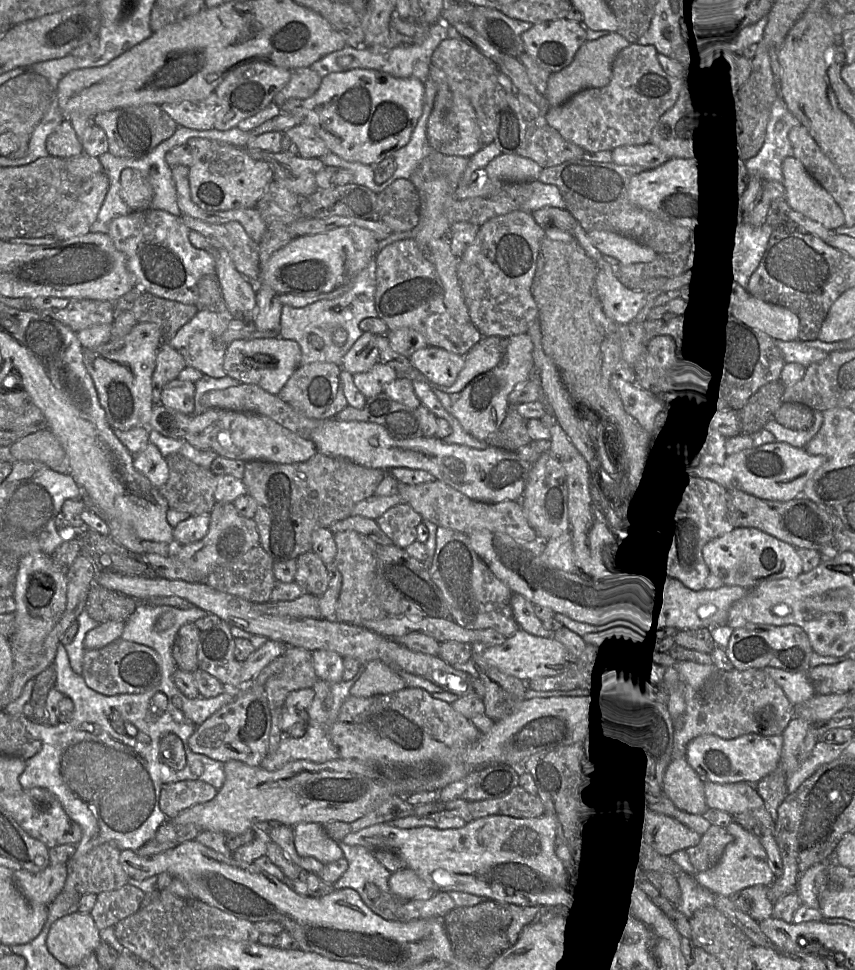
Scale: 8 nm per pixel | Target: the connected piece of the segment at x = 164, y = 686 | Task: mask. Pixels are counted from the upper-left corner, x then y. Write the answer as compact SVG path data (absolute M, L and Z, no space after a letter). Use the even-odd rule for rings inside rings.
M138 602L135 611L125 622L121 638L152 648L161 659L161 681L146 692L106 696L94 691L87 686L82 675L72 670L65 646L59 643L53 661L57 676L55 688L73 701L74 711L70 721L52 726L30 720L23 714L24 705L31 700L35 678L26 683L18 699L5 707L7 714L17 718L33 737L42 742L41 750L26 760L26 767L19 776L23 790L34 787L47 789L56 796L67 815L82 828L82 838L76 845L72 859L77 859L104 843L112 843L121 851L136 852L154 839L159 827L168 819L159 805L160 794L166 784L182 780L201 780L218 790L222 788L225 781L224 763L193 752L189 748L188 739L212 714L249 689L252 681L241 683L237 688L227 688L216 697L190 699L179 690L173 679L177 665L172 657L172 648L179 627L186 623L195 623L207 615L208 612L196 606L183 610ZM164 613L173 614L174 624L165 631L157 632L154 625ZM157 692L167 696L167 709L155 721L151 721L150 702ZM113 716L114 720L122 719L134 725L138 732L150 737L150 742L143 743L135 736L118 733L112 726ZM169 733L179 736L184 745L187 764L181 771L170 768L160 760L160 741ZM195 761L201 761L204 765L201 775L196 775L191 770Z

